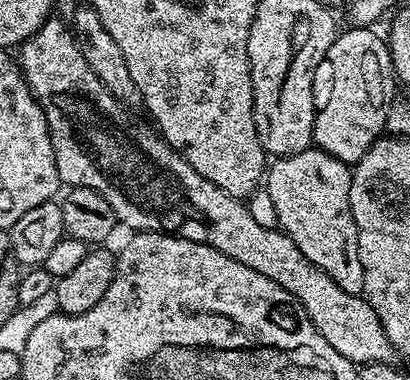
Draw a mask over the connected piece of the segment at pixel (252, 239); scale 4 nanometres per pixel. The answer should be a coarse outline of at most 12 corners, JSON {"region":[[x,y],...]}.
{"region":[[47,18],[18,61],[65,187],[129,231],[218,248],[298,299],[334,352],[393,361],[368,299],[94,76]]}

